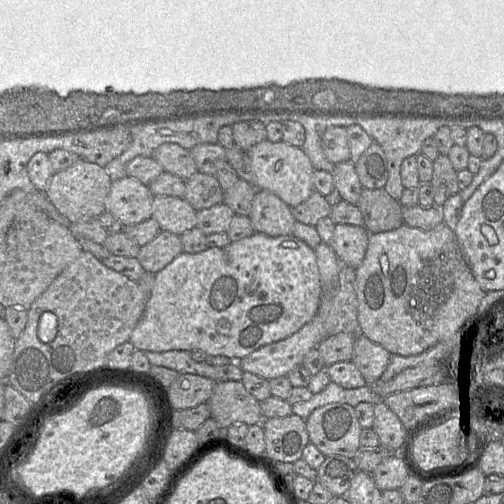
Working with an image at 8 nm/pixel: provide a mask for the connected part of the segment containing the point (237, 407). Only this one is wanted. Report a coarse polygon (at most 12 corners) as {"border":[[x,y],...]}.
{"border":[[241,381],[216,382],[206,402],[222,430],[263,422]]}

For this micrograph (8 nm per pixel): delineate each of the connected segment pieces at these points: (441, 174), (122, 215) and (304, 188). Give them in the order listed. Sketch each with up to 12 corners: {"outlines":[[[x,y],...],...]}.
{"outlines":[[[448,155],[433,161],[434,206],[460,192]],[[112,181],[105,211],[123,226],[151,218],[148,185]],[[265,139],[246,152],[257,190],[290,207],[314,191],[301,147]]]}

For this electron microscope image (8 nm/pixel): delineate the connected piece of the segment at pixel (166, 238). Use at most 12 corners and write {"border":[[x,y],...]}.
{"border":[[161,230],[137,259],[156,274],[182,252],[180,236]]}

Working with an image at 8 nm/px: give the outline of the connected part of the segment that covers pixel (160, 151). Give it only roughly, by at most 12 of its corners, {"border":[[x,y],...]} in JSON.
{"border":[[175,143],[151,157],[185,181],[198,172],[190,150]]}

